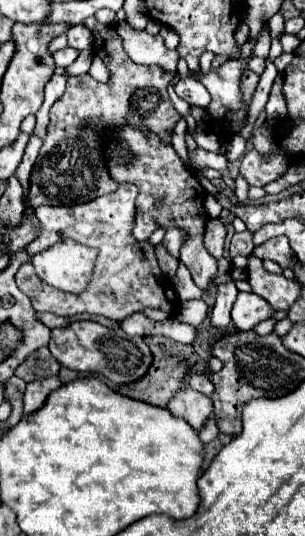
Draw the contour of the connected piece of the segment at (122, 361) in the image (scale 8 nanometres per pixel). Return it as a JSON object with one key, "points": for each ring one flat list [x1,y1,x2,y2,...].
{"points":[[85,320,73,322,67,328,55,328,49,350,61,362,61,366,77,372,97,372,115,384,131,384,141,380,153,362,153,354,143,336,129,336,121,328,113,330]]}

